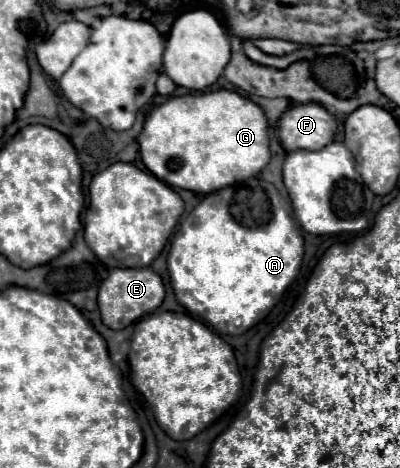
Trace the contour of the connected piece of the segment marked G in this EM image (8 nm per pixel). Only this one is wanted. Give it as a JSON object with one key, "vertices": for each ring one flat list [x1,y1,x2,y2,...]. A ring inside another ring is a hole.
{"vertices":[[233,90,195,92,185,96,173,96,165,104,155,106,148,113,143,132,137,138,141,160,151,174,169,186,191,190,197,194,209,194,225,186,243,182,259,174,269,162,269,136,267,118,263,110,249,98,239,96]]}

